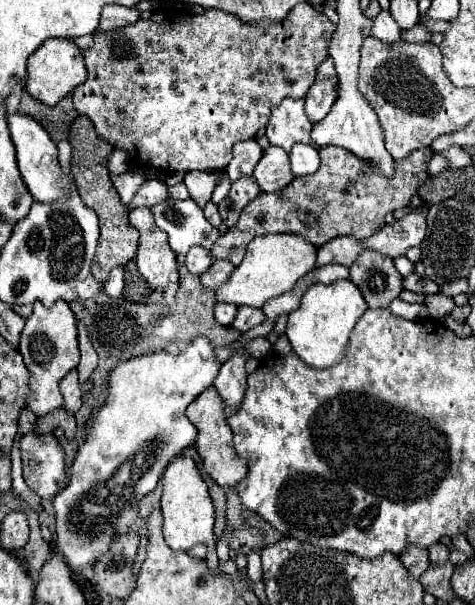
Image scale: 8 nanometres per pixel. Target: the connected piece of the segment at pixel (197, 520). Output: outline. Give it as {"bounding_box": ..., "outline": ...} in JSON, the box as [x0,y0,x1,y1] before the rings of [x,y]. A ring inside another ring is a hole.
{"bounding_box":[161,457,215,551],"outline":[[[177,457],[177,461],[171,461],[171,465],[167,465],[163,473],[161,511],[163,511],[163,535],[171,549],[189,551],[193,545],[199,543],[205,543],[207,547],[213,545],[215,511],[213,511],[207,483],[203,481],[193,459]]]}

